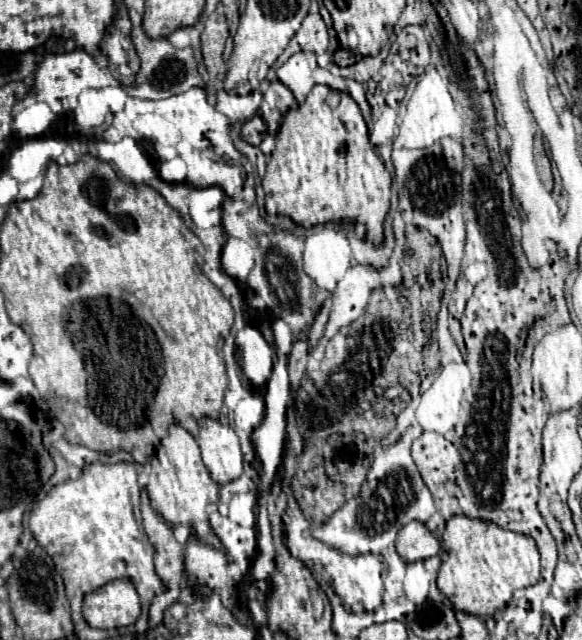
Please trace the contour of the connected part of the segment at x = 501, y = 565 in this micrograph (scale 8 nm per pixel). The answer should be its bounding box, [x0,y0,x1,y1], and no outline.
[437,517,539,619]

